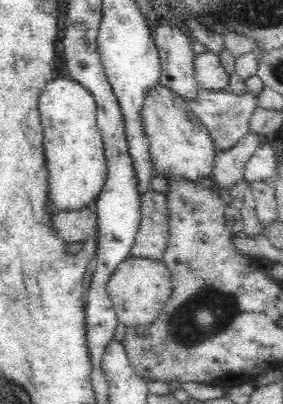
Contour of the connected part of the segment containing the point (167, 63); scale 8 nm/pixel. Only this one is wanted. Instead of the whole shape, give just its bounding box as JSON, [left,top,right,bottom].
[154,24,199,102]

